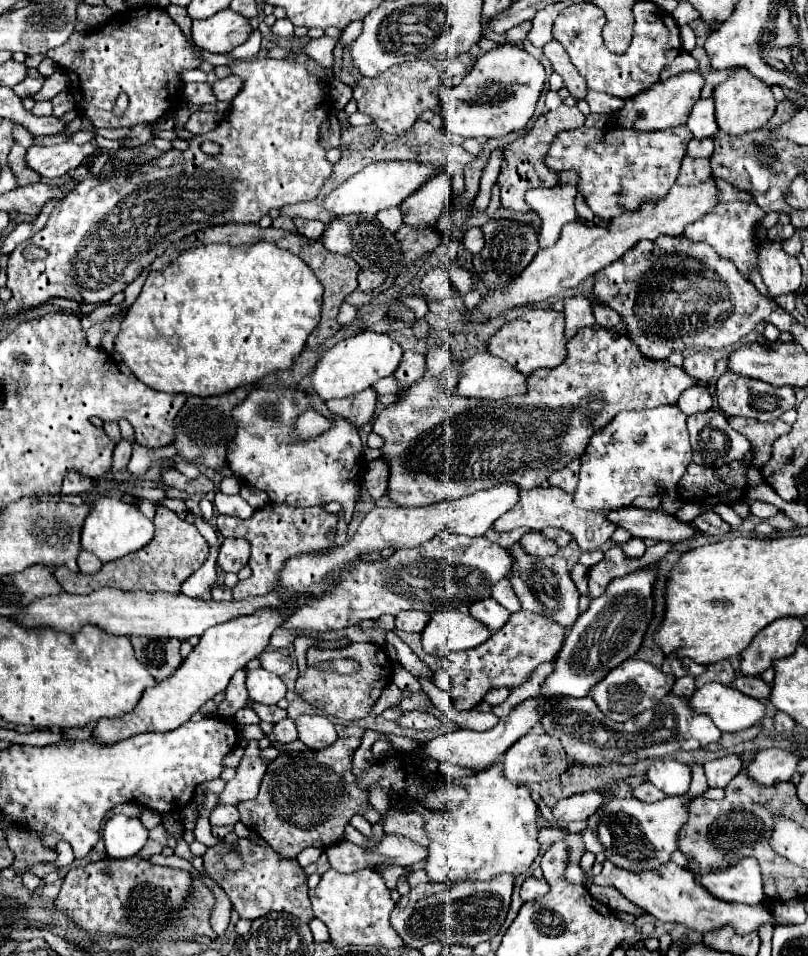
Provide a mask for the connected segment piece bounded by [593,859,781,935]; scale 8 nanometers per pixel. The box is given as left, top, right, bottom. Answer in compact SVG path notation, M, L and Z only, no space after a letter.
M607 859L603 863L601 873L593 877L593 883L597 883L597 885L615 885L631 903L641 907L645 913L655 915L659 921L665 921L665 923L681 923L689 931L707 933L707 931L715 931L715 929L721 929L721 927L729 925L739 935L747 935L749 931L759 931L759 927L763 927L763 925L771 925L771 927L781 925L773 917L773 913L761 903L759 905L741 905L741 903L737 905L737 903L717 899L715 895L711 895L697 881L697 877L691 871L687 871L687 869L683 869L675 863L667 863L667 865L663 865L655 871L631 873L631 871L615 867Z

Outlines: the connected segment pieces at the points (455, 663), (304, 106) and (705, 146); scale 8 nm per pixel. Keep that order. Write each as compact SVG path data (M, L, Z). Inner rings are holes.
M521 609L517 613L511 613L509 621L497 633L493 633L481 647L449 653L443 658L441 668L451 678L452 686L448 693L453 697L455 707L459 711L471 711L483 701L489 689L501 685L515 687L523 683L537 665L551 661L559 653L563 637L563 627L539 613Z
M293 55L293 57L287 57L287 59L255 59L255 61L233 61L229 65L231 73L237 75L239 79L243 79L243 87L241 91L233 97L231 101L231 111L229 115L215 127L211 129L209 133L203 133L203 135L195 135L193 139L189 139L189 147L185 151L175 151L175 161L173 165L165 167L165 163L153 163L151 169L147 173L141 173L141 171L135 171L131 175L125 175L125 177L115 177L115 179L85 179L81 181L51 213L47 225L35 233L31 239L23 241L19 247L15 247L15 251L11 253L9 257L9 265L7 265L7 287L11 289L13 297L11 301L7 301L7 315L15 315L17 311L23 311L23 309L31 309L31 307L37 307L45 301L49 301L51 297L65 297L65 299L75 299L79 303L103 303L103 301L109 301L115 293L123 291L145 267L149 267L157 257L161 257L165 253L165 249L195 233L195 231L203 231L205 227L217 227L217 225L225 225L225 223L259 223L261 217L265 217L271 209L281 209L285 205L291 205L291 203L299 203L299 201L309 201L313 197L317 197L317 193L321 191L325 179L331 175L333 171L333 163L327 161L327 149L321 145L321 135L319 135L319 129L321 125L327 121L329 113L333 111L333 101L331 101L331 95L329 95L329 87L327 83L309 69L309 59L307 55ZM203 141L215 141L221 145L221 153L219 155L205 155L201 151L201 143ZM27 245L37 245L37 247L43 247L49 255L41 261L27 261L23 257L23 249Z
M691 139L689 141L689 149L687 149L687 155L691 157L711 157L713 155L713 139Z

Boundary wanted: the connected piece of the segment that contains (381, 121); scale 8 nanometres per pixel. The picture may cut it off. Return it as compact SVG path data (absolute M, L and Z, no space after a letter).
M409 61L391 67L379 77L361 79L353 87L353 99L357 101L357 109L361 113L371 115L373 123L379 129L383 129L385 133L401 135L409 131L409 127L423 111L439 109L439 87L441 87L441 73L435 65L431 65L429 61Z

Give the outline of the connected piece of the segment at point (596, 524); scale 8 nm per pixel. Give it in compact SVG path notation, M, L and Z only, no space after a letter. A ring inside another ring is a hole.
M533 487L533 489L521 489L519 493L519 503L509 509L503 517L499 517L493 523L495 531L513 531L517 527L527 527L533 531L543 531L545 527L557 527L565 529L573 535L573 539L579 543L583 551L595 551L599 549L605 541L609 541L611 533L615 531L615 525L607 521L605 517L607 511L583 511L573 505L573 495L559 491L557 487Z

